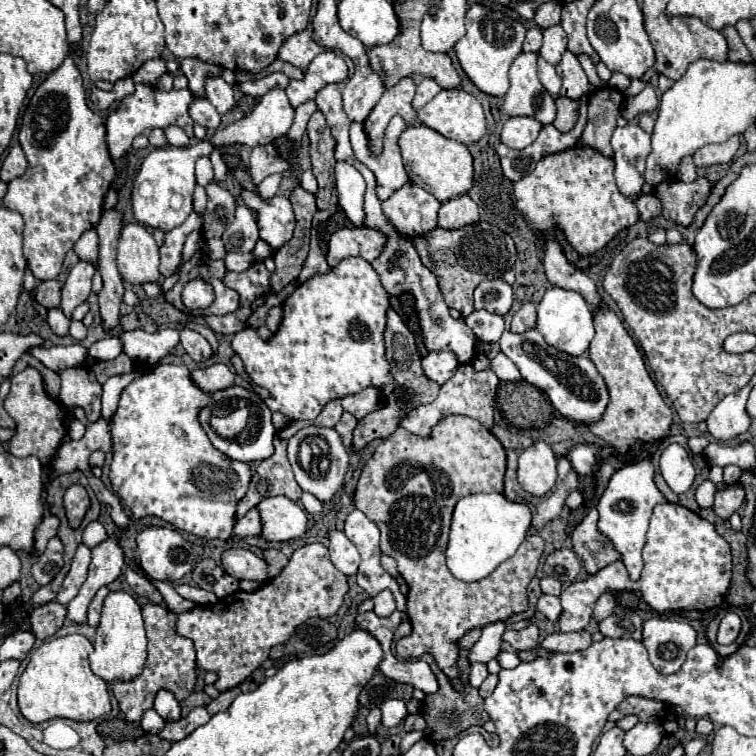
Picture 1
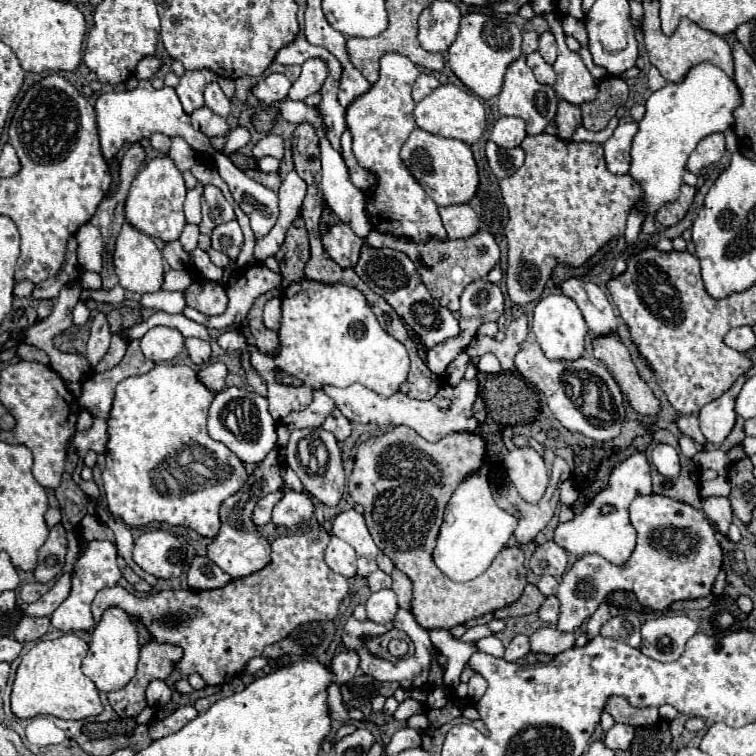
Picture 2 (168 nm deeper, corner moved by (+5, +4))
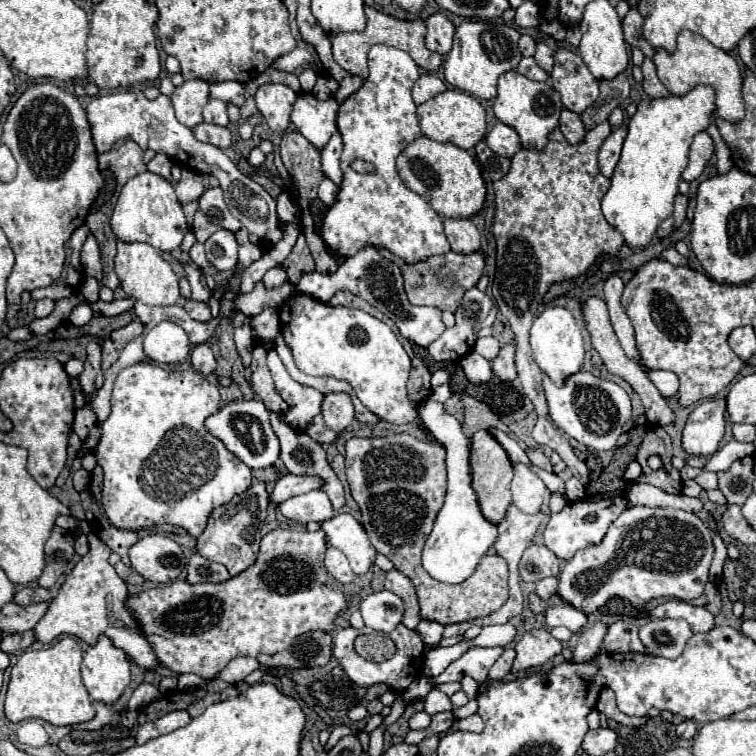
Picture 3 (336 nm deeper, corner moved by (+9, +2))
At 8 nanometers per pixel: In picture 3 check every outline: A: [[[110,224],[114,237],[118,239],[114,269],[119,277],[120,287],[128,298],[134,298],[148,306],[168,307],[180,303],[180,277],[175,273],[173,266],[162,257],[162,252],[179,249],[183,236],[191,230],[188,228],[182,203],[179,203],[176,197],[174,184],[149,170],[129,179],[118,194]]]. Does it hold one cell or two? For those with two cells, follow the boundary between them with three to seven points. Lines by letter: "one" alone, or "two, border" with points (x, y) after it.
A: two, border (118, 241), (147, 242), (161, 252)

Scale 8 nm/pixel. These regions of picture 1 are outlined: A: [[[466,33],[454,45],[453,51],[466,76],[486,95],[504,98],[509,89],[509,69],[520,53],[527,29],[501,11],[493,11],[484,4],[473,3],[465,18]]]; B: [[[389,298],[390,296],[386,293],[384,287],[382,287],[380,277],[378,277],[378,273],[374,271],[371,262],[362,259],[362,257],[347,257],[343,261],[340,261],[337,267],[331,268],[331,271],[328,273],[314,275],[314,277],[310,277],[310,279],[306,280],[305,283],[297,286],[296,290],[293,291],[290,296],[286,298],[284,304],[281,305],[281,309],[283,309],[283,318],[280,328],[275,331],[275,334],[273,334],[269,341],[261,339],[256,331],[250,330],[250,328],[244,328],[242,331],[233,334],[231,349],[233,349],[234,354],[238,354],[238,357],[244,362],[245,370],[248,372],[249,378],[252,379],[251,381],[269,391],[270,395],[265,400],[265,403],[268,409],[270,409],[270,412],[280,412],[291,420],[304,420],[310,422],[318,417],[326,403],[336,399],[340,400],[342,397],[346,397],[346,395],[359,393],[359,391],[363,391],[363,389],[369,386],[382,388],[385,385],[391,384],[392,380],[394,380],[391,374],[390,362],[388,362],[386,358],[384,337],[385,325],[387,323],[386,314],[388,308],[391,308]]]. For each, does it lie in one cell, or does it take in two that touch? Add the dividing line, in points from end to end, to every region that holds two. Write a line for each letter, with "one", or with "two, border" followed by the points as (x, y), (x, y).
A: one
B: one

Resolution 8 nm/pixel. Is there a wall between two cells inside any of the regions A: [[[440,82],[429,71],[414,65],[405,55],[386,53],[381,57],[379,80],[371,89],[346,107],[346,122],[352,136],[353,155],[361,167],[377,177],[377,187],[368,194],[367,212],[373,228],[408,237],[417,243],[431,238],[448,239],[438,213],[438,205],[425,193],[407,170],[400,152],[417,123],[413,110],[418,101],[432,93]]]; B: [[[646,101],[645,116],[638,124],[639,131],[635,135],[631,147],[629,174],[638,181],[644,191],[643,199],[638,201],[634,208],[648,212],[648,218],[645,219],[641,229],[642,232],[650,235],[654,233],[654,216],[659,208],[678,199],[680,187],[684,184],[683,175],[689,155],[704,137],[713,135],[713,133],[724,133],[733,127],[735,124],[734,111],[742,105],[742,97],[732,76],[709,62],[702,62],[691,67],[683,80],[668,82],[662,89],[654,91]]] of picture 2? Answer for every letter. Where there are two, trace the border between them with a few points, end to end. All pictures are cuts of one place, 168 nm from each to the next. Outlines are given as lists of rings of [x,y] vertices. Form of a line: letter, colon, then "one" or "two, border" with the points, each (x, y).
A: two, border (421, 70), (411, 87), (411, 98), (415, 104)
B: one

